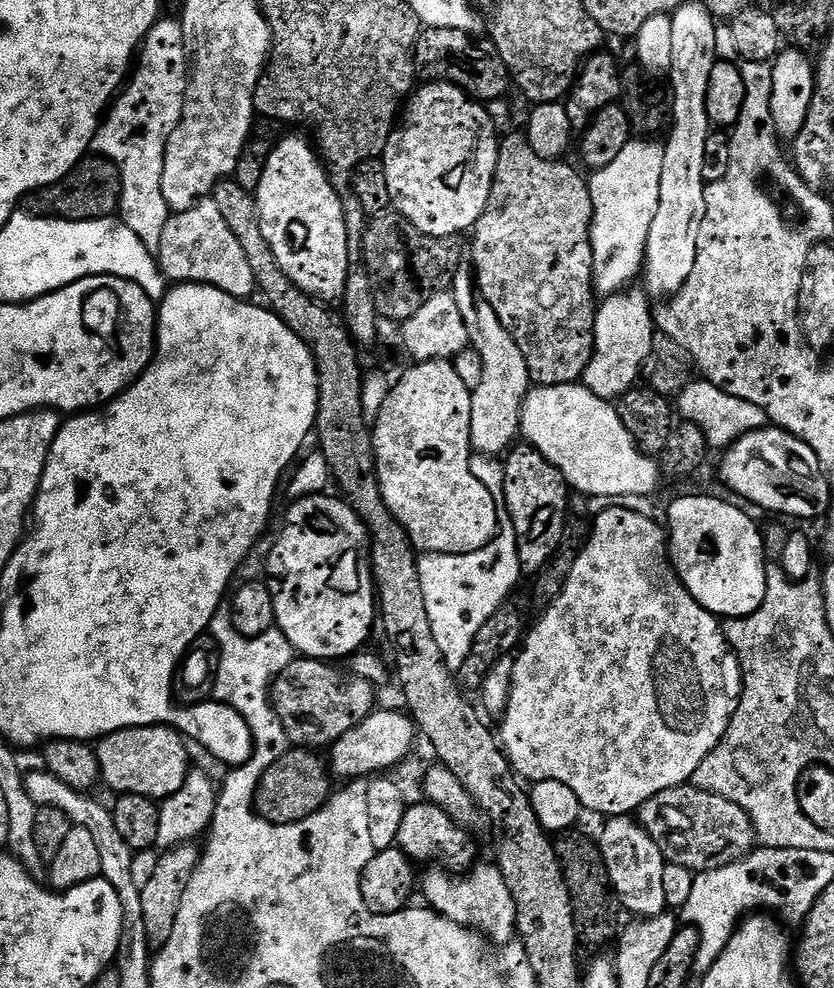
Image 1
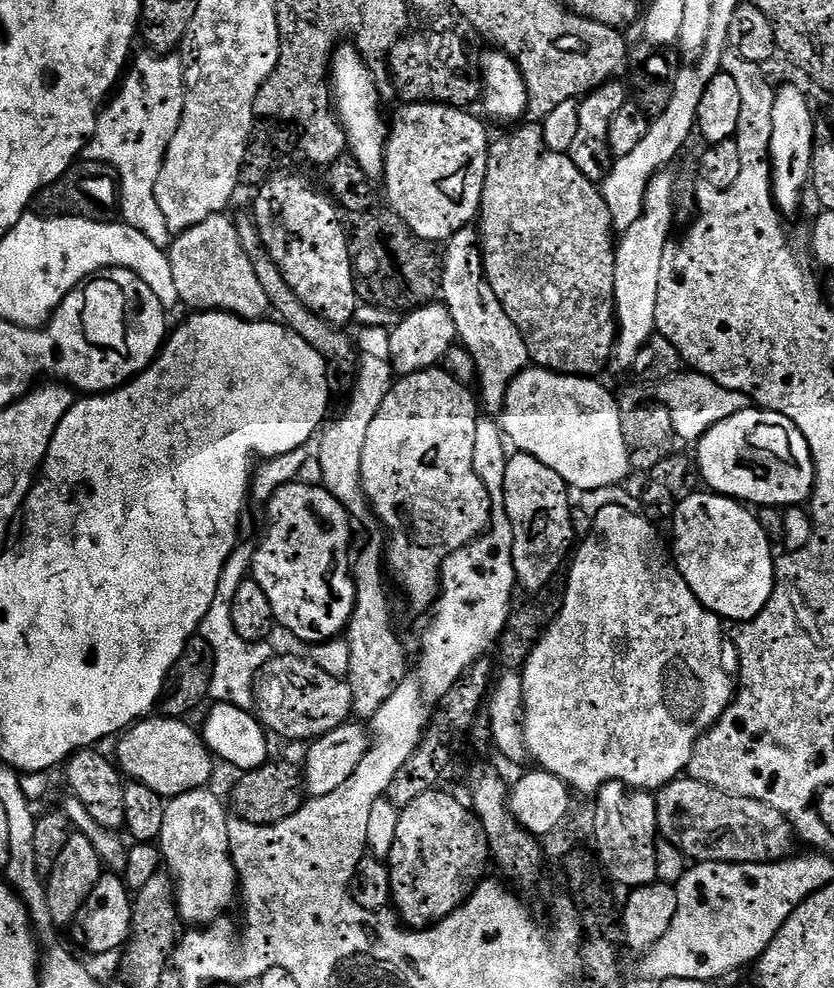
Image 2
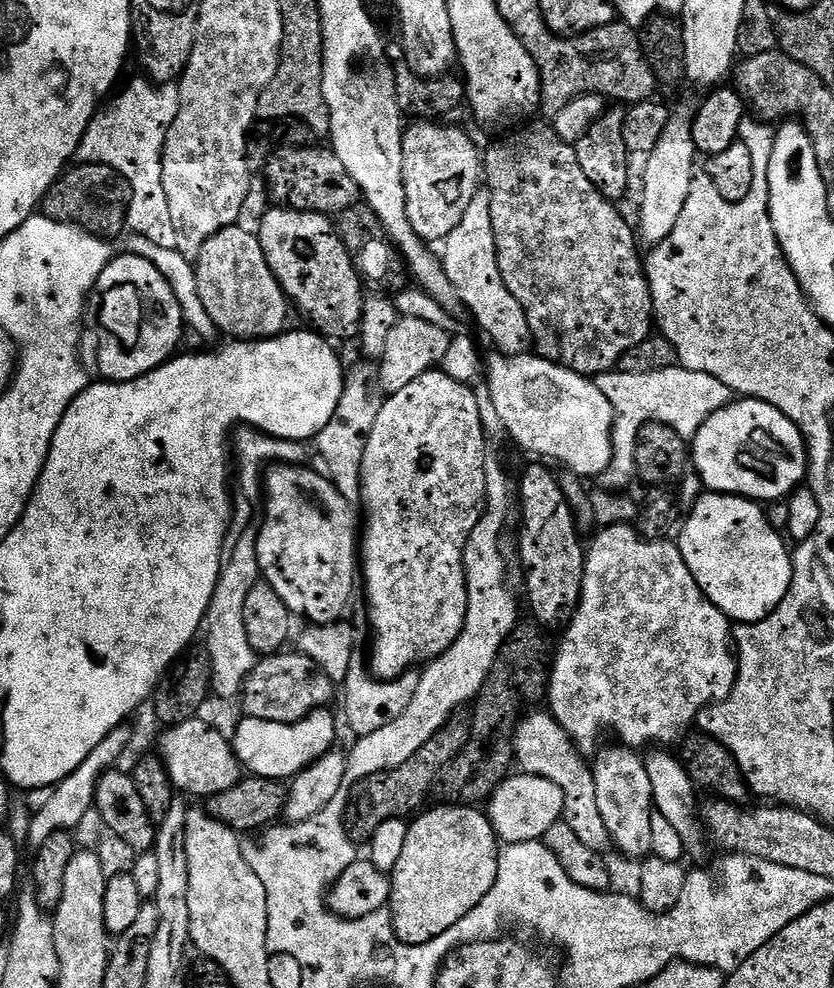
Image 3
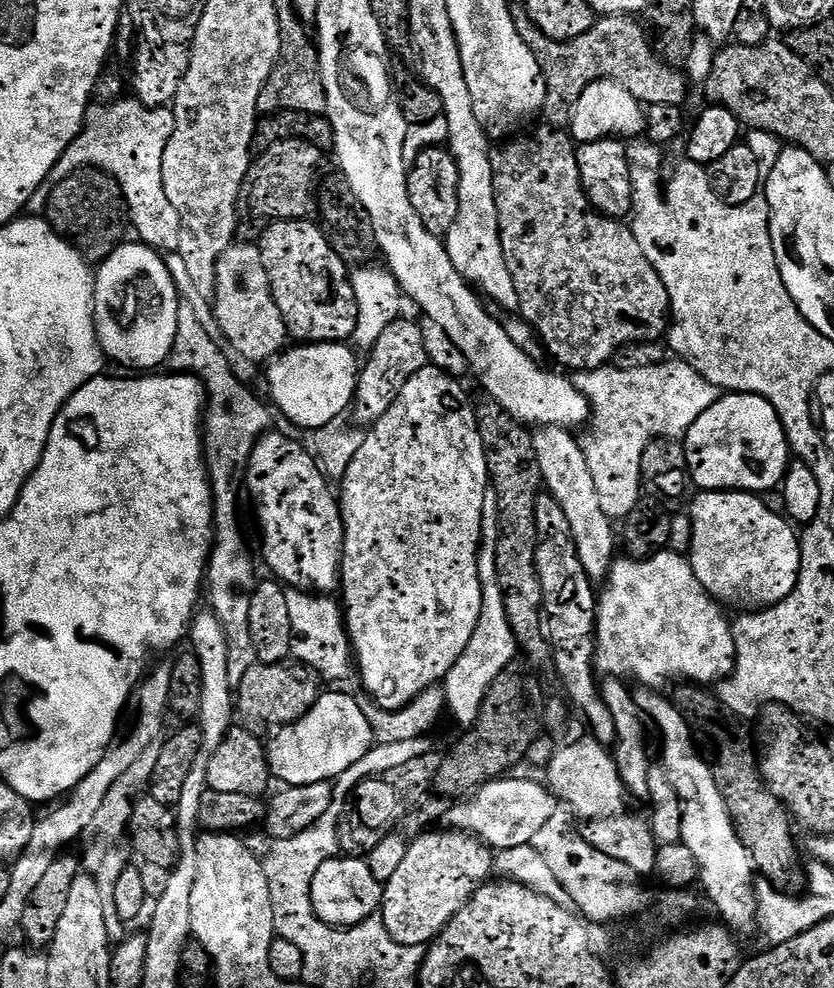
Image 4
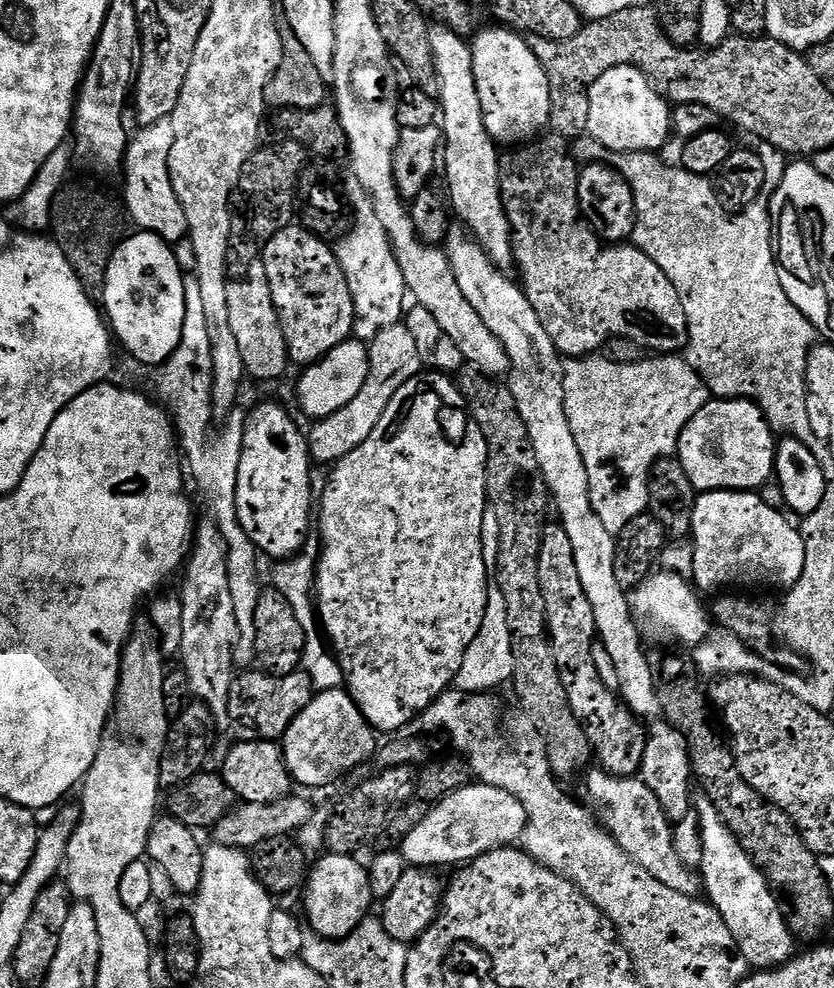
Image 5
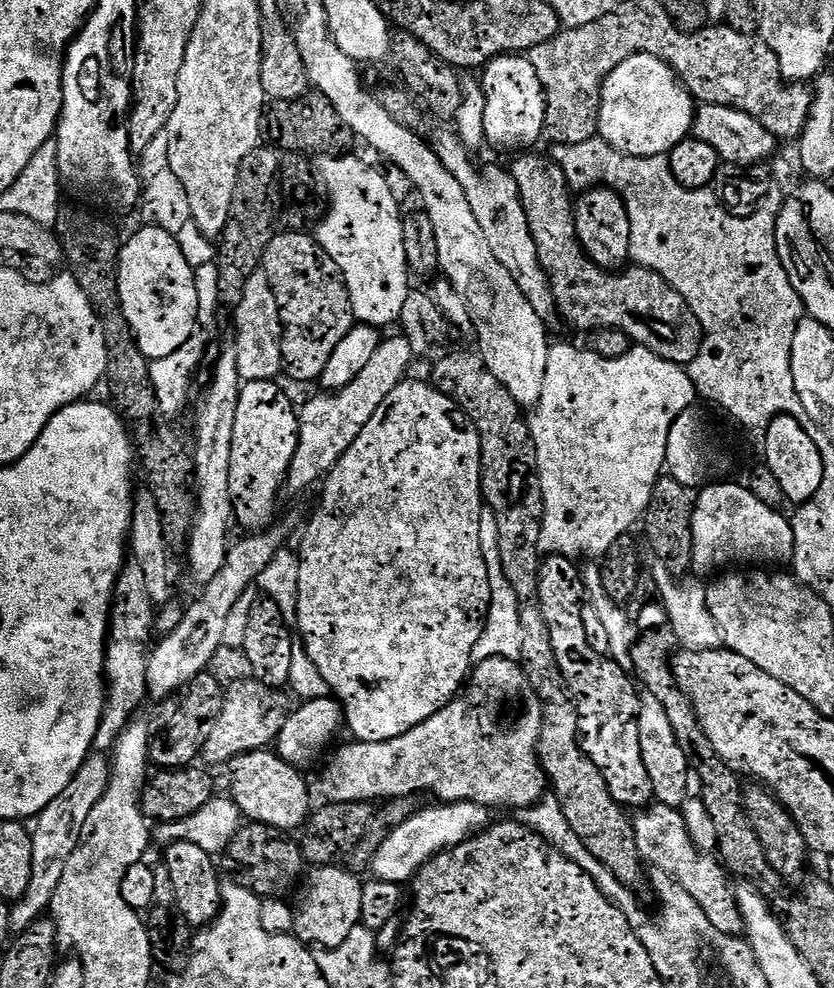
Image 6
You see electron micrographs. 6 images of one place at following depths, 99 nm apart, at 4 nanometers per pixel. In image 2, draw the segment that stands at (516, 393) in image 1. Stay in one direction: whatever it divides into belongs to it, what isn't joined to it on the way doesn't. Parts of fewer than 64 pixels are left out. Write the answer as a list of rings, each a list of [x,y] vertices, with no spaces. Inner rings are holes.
[[[472,226],[458,230],[447,240],[445,248],[448,249],[442,252],[444,273],[440,279],[442,303],[454,318],[459,343],[468,349],[476,363],[479,403],[483,407],[485,404],[489,413],[503,413],[508,385],[530,364],[526,342],[518,326],[514,326],[510,314],[506,314],[502,302],[498,302],[484,275],[484,253],[479,231]]]

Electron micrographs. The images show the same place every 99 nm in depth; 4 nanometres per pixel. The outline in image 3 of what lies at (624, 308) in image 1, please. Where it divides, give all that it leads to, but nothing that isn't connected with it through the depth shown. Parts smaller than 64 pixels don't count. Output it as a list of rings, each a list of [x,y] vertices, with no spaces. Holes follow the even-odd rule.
[[[673,115],[669,119],[666,130],[662,134],[662,138],[658,138],[658,142],[654,146],[654,150],[647,153],[644,164],[644,197],[640,200],[640,228],[638,224],[638,236],[641,241],[644,240],[648,246],[660,244],[677,225],[678,218],[682,215],[682,208],[686,204],[686,200],[690,195],[691,176],[698,169],[698,153],[694,146],[694,138],[692,137],[692,116]]]

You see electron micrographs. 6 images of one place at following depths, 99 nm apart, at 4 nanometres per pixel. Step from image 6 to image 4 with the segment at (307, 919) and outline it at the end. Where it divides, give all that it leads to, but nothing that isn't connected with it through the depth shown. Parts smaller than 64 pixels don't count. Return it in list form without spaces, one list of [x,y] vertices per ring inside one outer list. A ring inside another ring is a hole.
[[[338,854],[332,860],[322,862],[312,879],[312,912],[322,922],[326,922],[331,928],[353,928],[363,920],[373,919],[381,911],[383,903],[384,884],[374,874],[370,874],[370,866],[367,859]]]

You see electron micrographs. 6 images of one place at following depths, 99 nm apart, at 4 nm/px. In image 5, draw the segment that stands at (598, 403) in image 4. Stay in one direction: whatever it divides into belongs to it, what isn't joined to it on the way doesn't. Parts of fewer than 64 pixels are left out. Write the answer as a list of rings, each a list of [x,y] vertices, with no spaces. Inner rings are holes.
[[[664,354],[659,358],[645,358],[637,364],[615,364],[603,358],[572,358],[567,361],[566,367],[563,369],[562,379],[566,418],[570,430],[574,434],[574,442],[578,442],[578,450],[582,454],[582,462],[586,466],[586,474],[590,478],[588,494],[592,498],[596,519],[604,523],[605,533],[620,533],[628,523],[634,521],[634,518],[643,516],[648,512],[648,476],[656,465],[656,461],[671,457],[679,449],[682,430],[690,422],[690,418],[694,418],[694,414],[698,414],[698,410],[702,410],[702,406],[708,404],[710,399],[708,387],[701,380],[700,375],[688,365],[687,359],[676,354]]]

